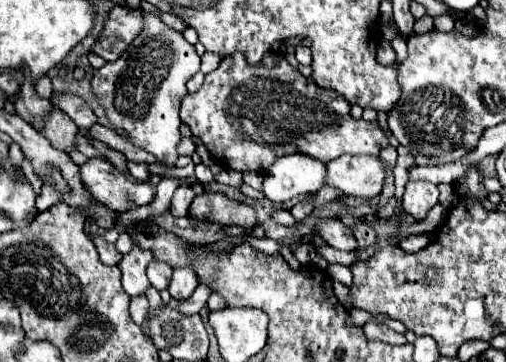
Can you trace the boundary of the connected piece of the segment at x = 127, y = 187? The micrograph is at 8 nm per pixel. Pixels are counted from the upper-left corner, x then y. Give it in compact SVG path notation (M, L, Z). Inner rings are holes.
M89 158L79 166L79 174L83 186L95 200L115 212L127 212L133 206L149 204L155 198L157 182L161 181L160 175L153 175L147 182L129 182L123 172L103 158Z

